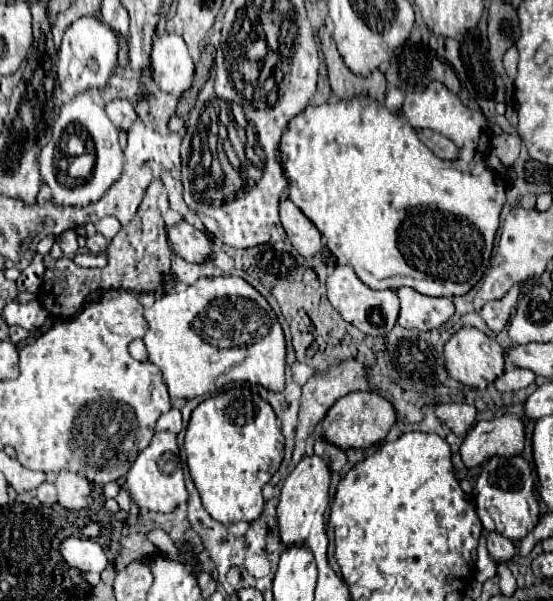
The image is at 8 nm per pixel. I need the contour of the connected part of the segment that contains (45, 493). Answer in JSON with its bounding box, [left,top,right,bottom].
[37,482,57,506]

